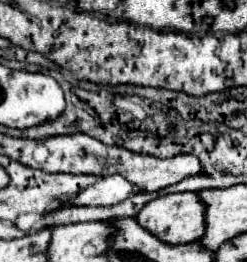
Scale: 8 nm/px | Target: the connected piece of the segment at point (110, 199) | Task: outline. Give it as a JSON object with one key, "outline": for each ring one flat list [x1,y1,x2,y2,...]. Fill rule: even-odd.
{"outline":[[101,176,97,182,79,194,75,194,67,204,69,206,113,206,123,202,129,194,133,194,133,184,123,176]]}

